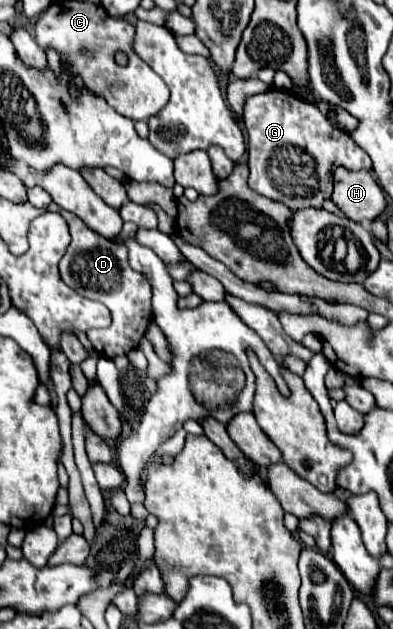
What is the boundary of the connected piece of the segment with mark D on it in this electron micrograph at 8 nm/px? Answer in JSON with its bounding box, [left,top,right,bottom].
[45,202,153,358]

